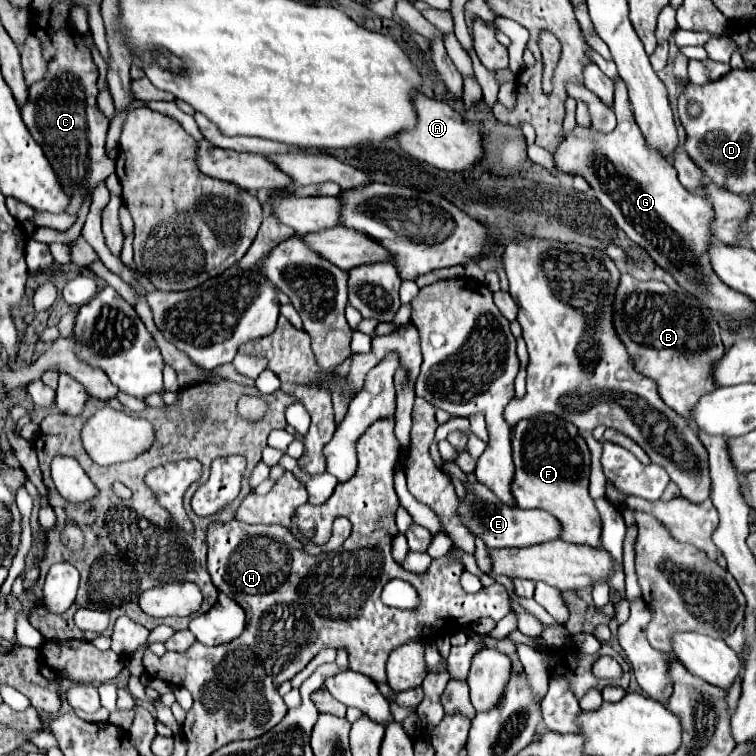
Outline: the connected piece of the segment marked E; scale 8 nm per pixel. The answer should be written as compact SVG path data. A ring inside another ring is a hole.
M466 474L470 488L466 490L464 500L458 502L458 516L462 524L478 538L484 540L488 548L514 548L514 546L532 546L542 544L544 540L556 540L560 536L560 524L556 518L544 510L522 510L510 504L504 504L488 486L476 480L476 474Z

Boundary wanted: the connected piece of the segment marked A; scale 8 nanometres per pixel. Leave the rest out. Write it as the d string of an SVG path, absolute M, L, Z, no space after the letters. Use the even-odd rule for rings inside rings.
M420 92L412 94L412 106L416 112L416 124L410 130L402 130L394 136L398 146L408 152L412 158L430 164L440 170L466 170L482 158L480 132L476 126L462 120L446 102L432 100Z

